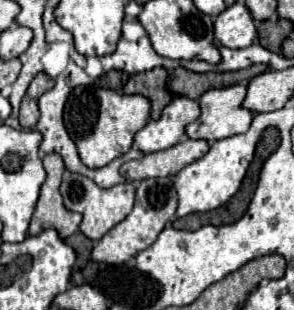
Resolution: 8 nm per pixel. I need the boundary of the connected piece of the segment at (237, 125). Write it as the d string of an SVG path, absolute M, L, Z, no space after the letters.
M243 84L205 92L199 98L201 116L187 126L187 136L213 142L247 132L253 120L253 112L241 106L245 92L247 88Z

